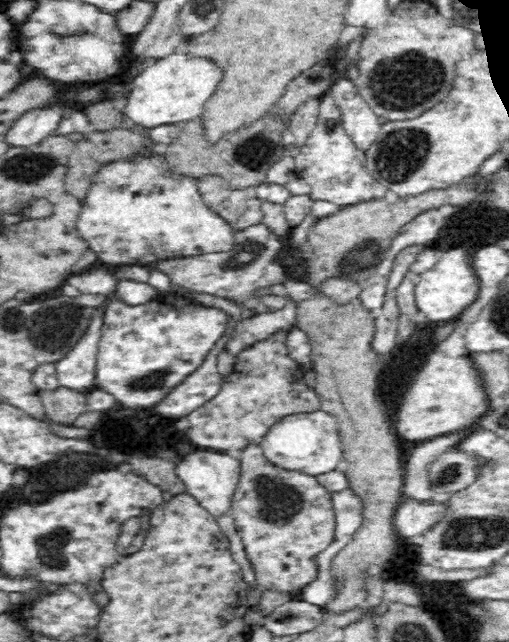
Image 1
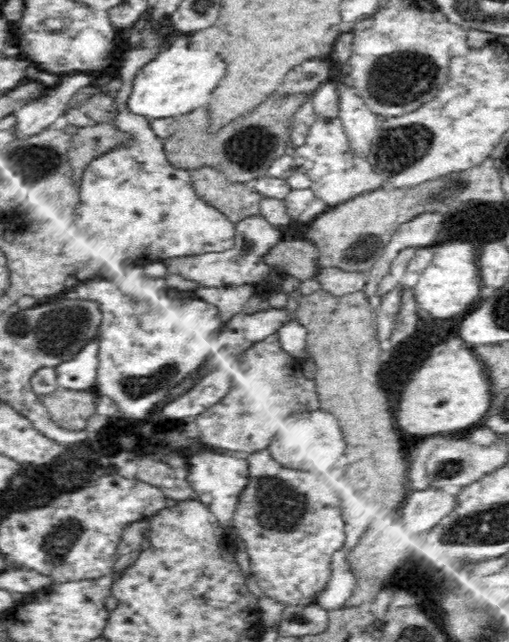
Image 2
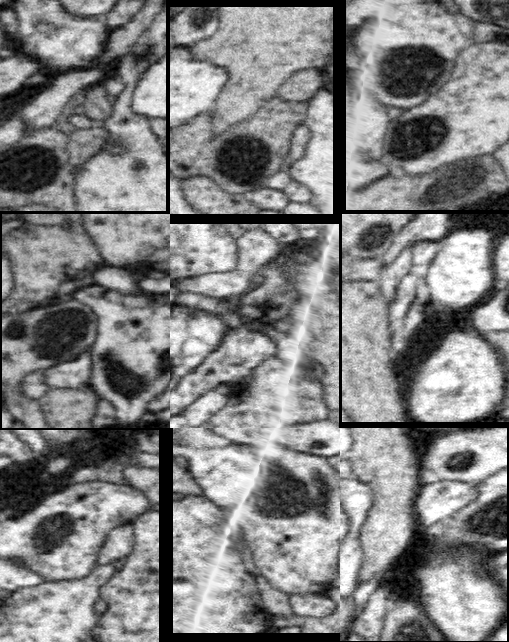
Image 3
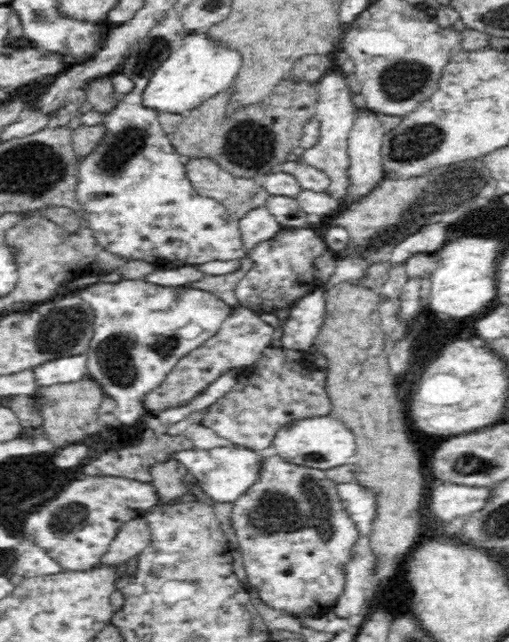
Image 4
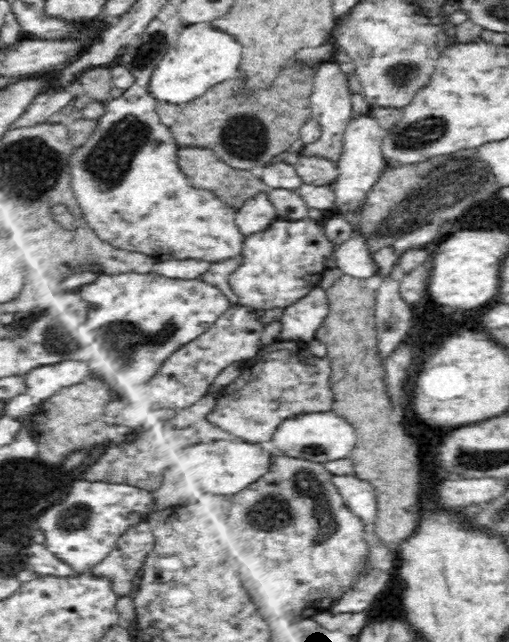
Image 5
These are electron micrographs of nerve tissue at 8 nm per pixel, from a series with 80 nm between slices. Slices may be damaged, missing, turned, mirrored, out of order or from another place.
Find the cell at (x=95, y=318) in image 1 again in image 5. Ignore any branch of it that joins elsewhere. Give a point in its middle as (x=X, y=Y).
(x=41, y=383)

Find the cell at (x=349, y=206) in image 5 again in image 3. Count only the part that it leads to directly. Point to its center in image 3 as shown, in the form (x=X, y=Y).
(x=370, y=119)

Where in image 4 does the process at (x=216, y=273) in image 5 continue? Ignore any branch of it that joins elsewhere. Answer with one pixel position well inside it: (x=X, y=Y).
(x=223, y=288)

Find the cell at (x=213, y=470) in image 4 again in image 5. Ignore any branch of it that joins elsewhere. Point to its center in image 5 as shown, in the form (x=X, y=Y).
(x=225, y=467)

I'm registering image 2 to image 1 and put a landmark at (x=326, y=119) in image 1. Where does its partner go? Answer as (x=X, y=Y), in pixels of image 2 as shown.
(x=323, y=116)

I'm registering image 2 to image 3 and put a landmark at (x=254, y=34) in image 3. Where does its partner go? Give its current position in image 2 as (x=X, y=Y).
(x=260, y=19)

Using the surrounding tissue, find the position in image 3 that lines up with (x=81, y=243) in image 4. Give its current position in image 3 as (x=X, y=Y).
(x=81, y=247)

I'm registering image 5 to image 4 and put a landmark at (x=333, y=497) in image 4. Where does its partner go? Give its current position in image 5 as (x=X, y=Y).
(x=330, y=492)

